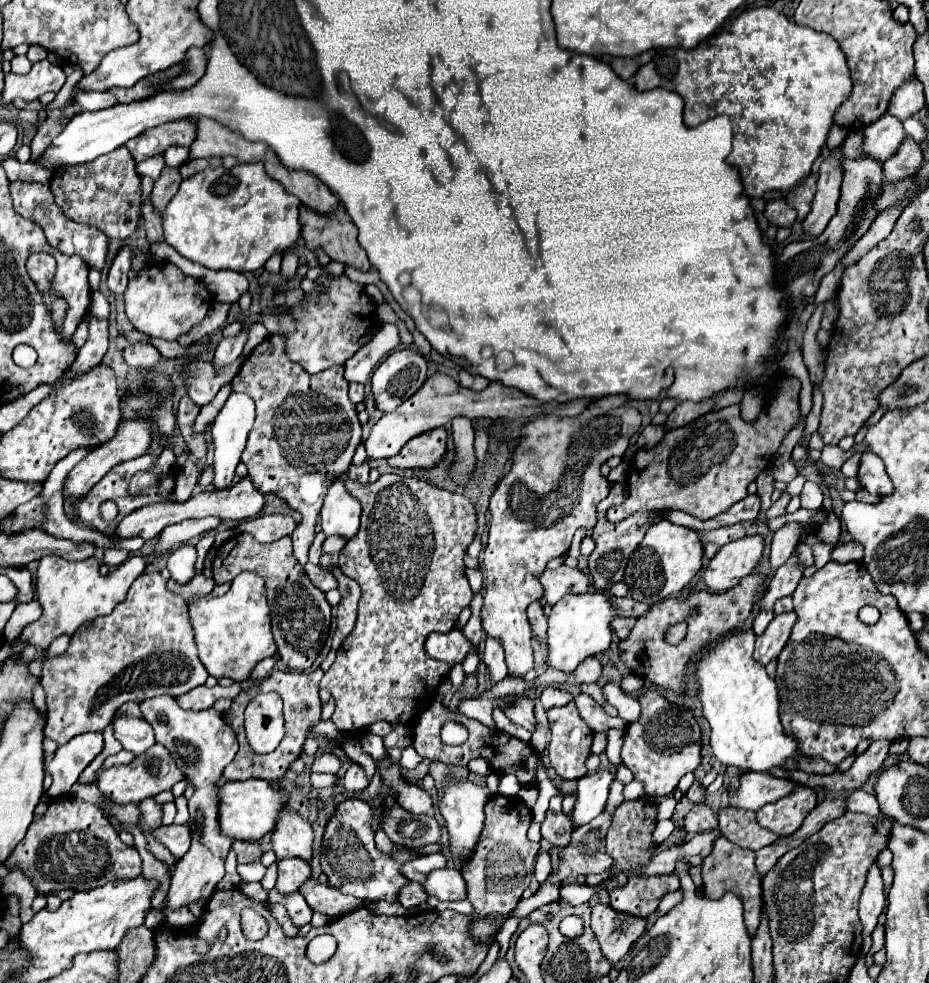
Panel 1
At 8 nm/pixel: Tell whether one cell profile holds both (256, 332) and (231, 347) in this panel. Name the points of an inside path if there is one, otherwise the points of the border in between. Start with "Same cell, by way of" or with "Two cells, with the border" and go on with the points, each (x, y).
Two cells, with the border (242, 355), (248, 337), (248, 331), (246, 329), (243, 329)

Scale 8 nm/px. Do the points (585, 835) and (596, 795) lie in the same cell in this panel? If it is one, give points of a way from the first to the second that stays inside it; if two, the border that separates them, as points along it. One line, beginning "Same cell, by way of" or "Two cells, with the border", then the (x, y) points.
Two cells, with the border (575, 829), (589, 824), (604, 811), (608, 801), (609, 789), (615, 779)

